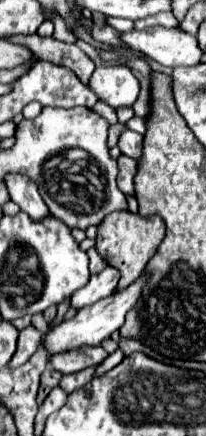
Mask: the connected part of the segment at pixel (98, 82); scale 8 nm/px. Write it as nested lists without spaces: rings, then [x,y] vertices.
[[[125,64],[99,66],[89,78],[89,88],[113,108],[133,106],[139,96],[139,80]]]

